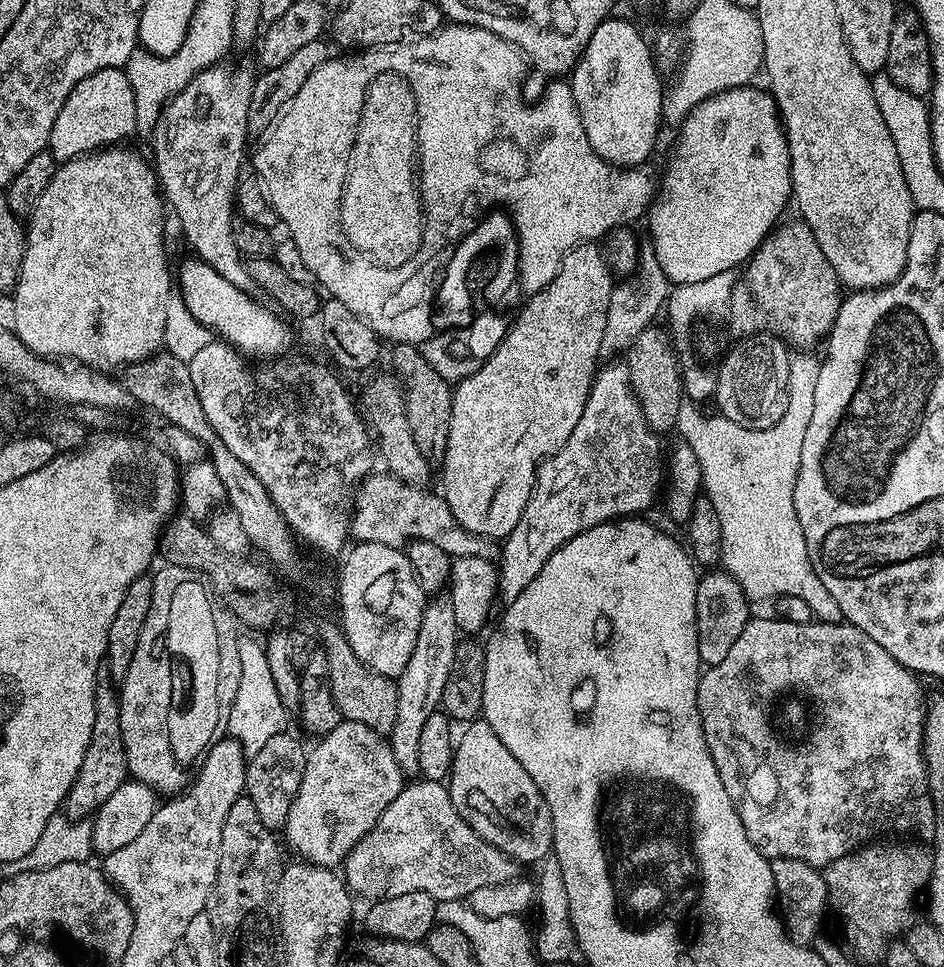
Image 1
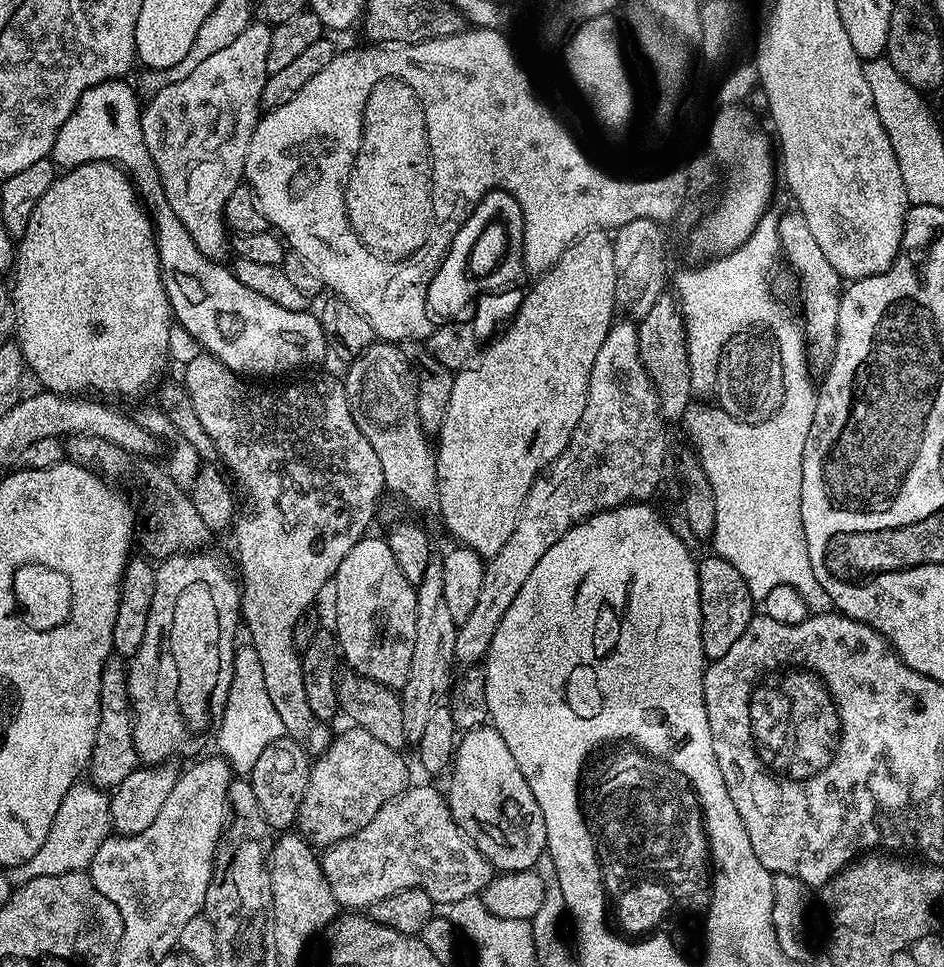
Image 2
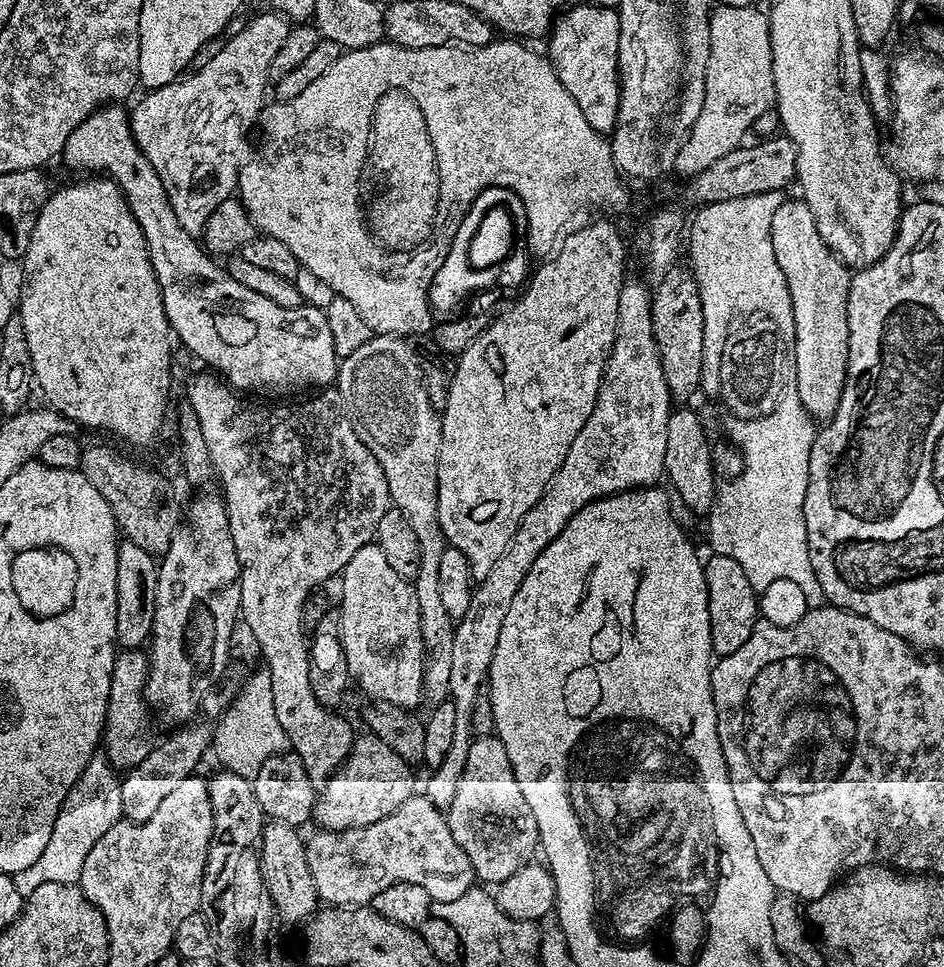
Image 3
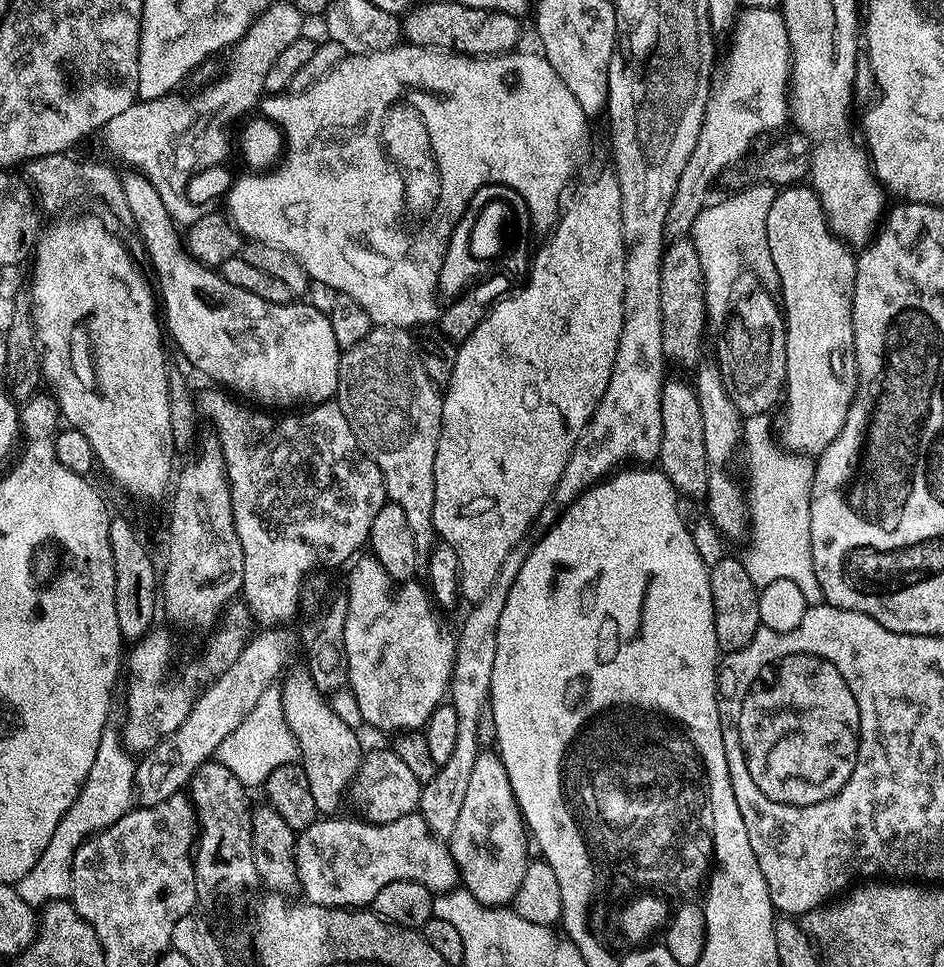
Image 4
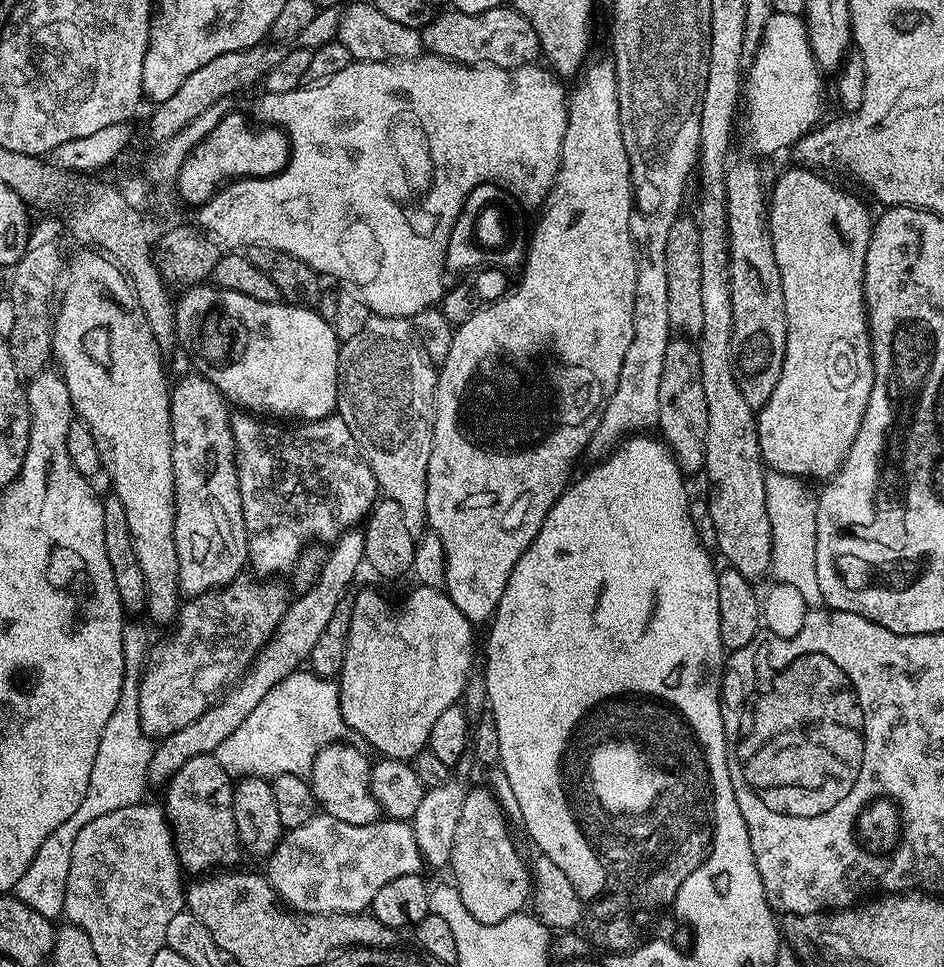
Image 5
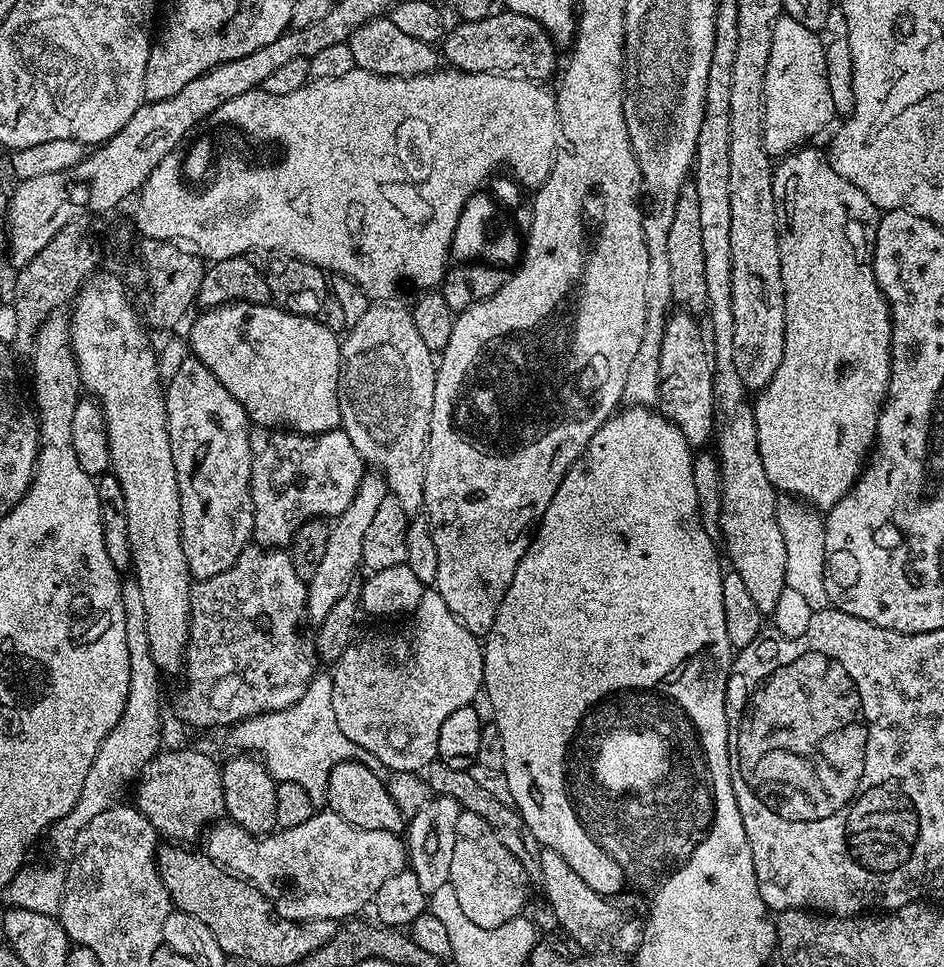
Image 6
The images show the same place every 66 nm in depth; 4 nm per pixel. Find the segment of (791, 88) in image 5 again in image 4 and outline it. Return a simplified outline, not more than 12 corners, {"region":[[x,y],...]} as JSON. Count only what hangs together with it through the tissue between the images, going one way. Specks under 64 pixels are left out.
{"region":[[744,8],[664,235],[684,238],[712,183],[790,120],[779,11]]}

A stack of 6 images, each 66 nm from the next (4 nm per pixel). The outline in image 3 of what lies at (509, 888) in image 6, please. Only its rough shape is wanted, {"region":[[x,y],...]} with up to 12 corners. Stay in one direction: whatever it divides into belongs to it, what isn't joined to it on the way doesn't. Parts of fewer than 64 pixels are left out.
{"region":[[476,736],[450,834],[477,881],[529,863],[538,822],[506,746]]}

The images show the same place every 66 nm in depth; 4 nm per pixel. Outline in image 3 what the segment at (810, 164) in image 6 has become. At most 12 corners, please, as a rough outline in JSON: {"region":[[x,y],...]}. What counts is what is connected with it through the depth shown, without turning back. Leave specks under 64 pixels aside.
{"region":[[803,199],[770,221],[809,416],[834,414],[852,276]]}

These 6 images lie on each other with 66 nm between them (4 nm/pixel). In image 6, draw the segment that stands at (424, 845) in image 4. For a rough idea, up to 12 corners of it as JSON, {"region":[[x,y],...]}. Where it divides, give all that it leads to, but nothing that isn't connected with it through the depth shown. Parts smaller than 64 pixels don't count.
{"region":[[331,810],[253,834],[207,829],[206,854],[288,907],[347,921],[405,871],[397,833]]}

